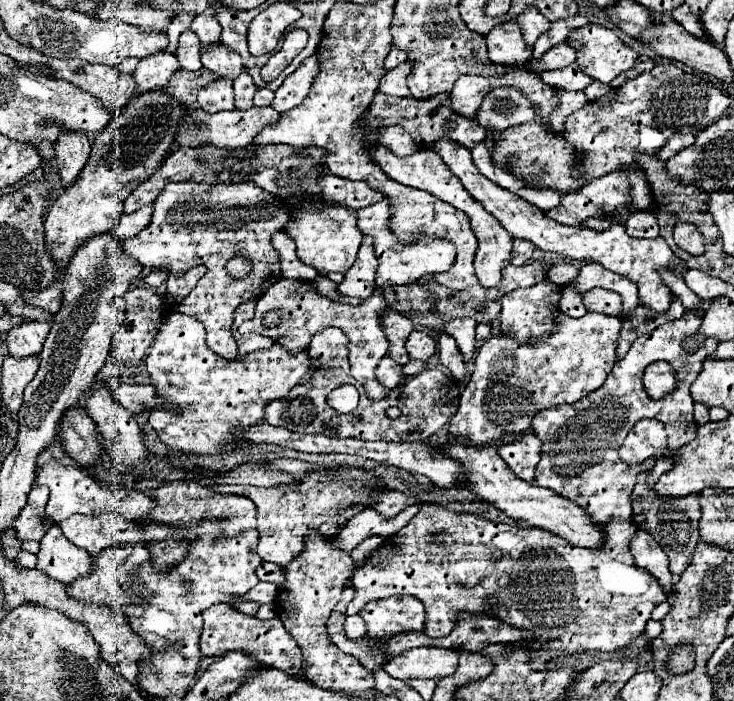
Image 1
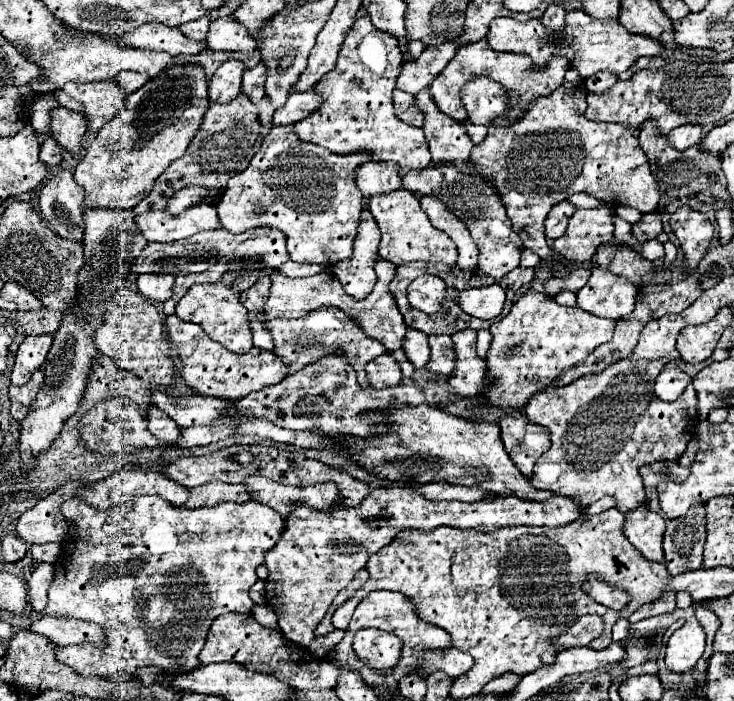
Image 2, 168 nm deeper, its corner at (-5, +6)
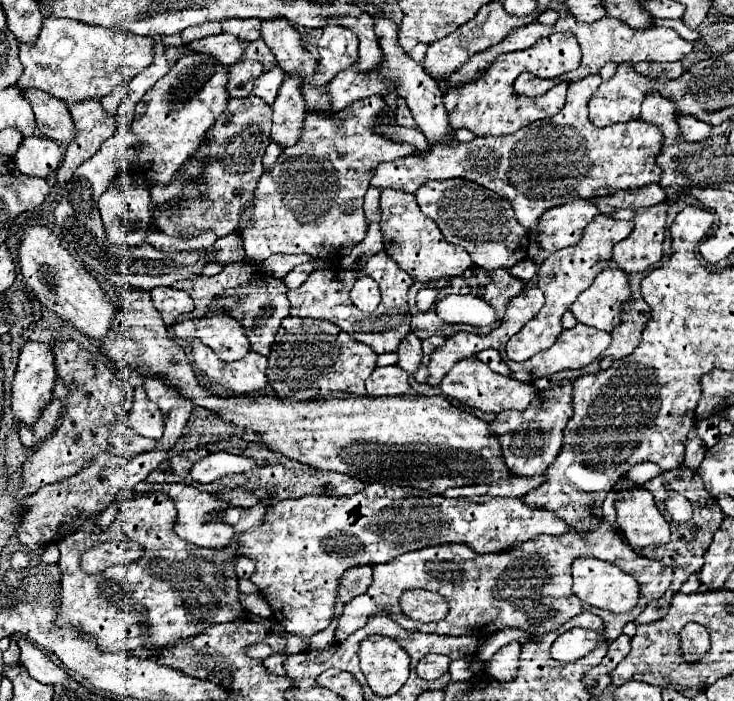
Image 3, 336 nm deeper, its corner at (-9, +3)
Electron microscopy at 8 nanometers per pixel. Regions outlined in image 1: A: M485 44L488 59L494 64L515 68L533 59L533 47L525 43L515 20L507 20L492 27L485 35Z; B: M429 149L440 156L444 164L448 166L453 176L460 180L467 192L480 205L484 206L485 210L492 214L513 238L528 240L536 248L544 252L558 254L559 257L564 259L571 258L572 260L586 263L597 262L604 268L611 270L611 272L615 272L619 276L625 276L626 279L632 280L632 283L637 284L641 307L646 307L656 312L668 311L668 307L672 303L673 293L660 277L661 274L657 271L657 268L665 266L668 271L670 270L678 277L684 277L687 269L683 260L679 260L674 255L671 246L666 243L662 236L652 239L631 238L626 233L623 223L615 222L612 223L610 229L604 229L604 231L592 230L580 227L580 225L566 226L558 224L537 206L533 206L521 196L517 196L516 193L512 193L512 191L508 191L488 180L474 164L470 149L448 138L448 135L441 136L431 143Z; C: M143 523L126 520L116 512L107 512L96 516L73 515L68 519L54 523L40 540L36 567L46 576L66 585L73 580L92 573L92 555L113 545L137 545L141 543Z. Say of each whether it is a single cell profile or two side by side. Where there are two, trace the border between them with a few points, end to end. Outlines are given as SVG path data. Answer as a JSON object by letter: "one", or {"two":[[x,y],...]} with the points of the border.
{"A":"one","B":"one","C":{"two":[[58,522],[57,525],[61,533],[91,555]]}}

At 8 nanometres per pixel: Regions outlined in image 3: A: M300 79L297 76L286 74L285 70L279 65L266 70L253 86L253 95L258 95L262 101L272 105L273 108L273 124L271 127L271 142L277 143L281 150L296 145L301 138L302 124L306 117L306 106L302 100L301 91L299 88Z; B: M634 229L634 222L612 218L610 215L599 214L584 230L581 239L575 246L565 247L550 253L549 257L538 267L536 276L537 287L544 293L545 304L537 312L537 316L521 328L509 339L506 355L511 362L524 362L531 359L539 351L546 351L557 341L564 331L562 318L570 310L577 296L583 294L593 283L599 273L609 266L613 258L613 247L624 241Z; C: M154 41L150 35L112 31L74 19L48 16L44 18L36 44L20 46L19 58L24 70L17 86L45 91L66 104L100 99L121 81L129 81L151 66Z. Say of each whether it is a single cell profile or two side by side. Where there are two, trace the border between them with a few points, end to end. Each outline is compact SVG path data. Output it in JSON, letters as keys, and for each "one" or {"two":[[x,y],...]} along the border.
{"A":{"two":[[287,75],[282,80],[272,104]]},"B":"one","C":"one"}

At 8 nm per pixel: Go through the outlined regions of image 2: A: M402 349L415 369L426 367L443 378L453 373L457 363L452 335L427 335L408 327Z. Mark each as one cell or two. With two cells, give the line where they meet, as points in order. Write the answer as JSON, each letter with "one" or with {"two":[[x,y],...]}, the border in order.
{"A":{"two":[[428,335],[429,359],[426,366]]}}

